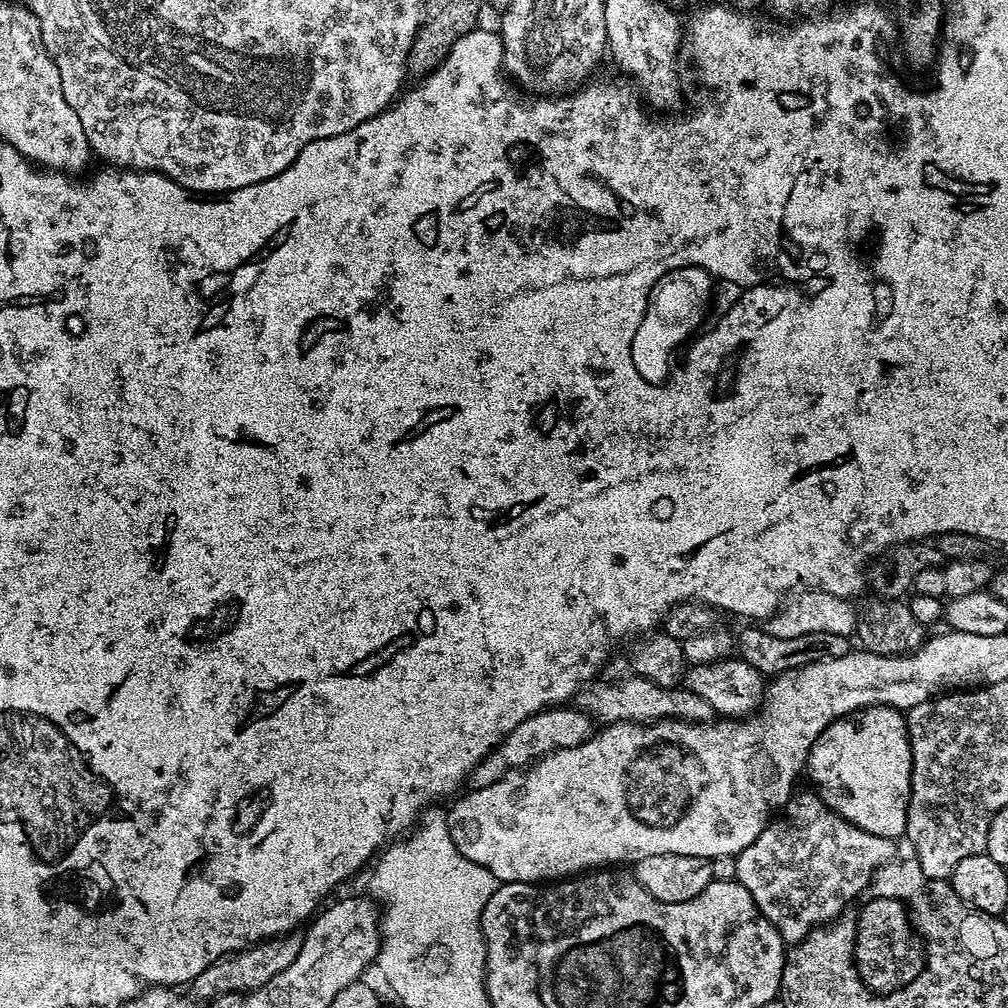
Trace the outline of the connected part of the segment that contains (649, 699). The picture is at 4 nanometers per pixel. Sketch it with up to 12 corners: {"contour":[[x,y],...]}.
{"contour":[[632,674],[574,697],[593,721],[692,722],[708,704]]}

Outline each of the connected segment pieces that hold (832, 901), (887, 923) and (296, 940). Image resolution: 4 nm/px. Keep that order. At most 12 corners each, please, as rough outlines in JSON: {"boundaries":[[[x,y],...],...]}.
{"boundaries":[[[815,791],[736,857],[788,946],[845,911],[896,840]],[[869,899],[856,968],[877,994],[903,988],[926,948],[900,900]],[[299,931],[233,952],[191,977],[201,1002],[247,994],[282,974]]]}

